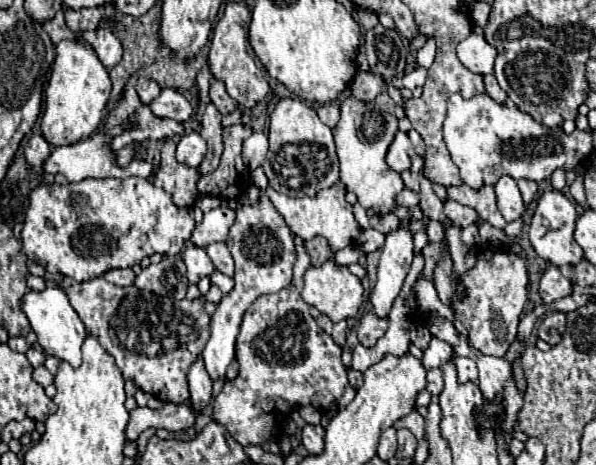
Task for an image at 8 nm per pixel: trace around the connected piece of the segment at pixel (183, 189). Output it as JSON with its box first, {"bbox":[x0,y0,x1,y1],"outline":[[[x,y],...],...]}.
{"bbox":[154,139,200,207],"outline":[[[172,139],[164,141],[160,167],[154,175],[154,185],[164,189],[166,193],[170,193],[178,207],[192,207],[198,197],[196,183],[198,183],[200,175],[198,175],[198,169],[190,169],[190,167],[178,163],[174,157],[174,149],[176,149],[176,145]]]}

